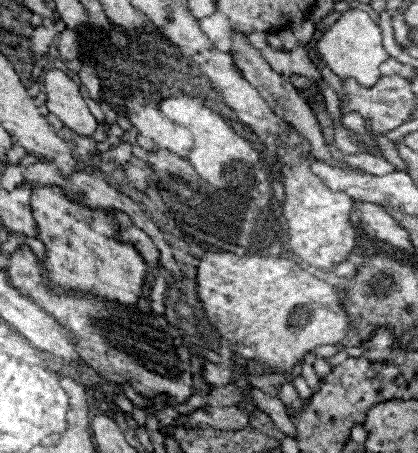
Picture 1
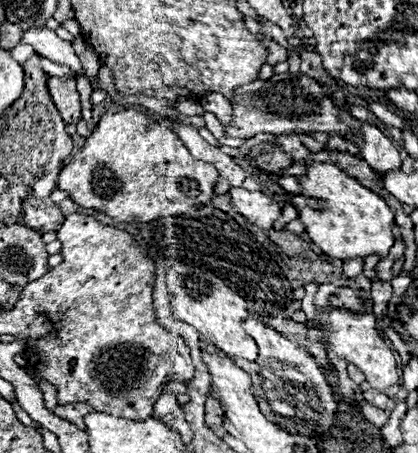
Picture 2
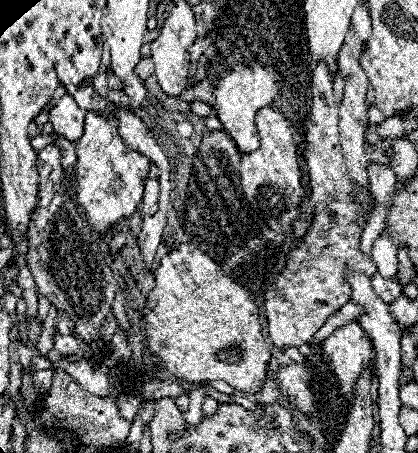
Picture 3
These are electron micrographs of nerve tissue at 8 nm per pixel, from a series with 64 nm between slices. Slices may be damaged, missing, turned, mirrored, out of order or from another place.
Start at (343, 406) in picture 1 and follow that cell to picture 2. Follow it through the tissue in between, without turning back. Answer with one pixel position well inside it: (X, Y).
(13, 171)

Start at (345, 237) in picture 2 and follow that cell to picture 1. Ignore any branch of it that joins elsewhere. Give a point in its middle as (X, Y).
(83, 253)

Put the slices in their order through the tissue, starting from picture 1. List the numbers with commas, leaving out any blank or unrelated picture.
1, 3, 2

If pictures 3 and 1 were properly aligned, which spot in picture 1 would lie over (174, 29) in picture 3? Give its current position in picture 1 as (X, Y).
(58, 87)

